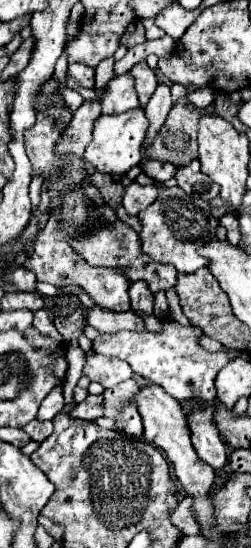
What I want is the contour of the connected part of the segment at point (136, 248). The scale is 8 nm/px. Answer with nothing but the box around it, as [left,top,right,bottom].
[76,181,176,291]

